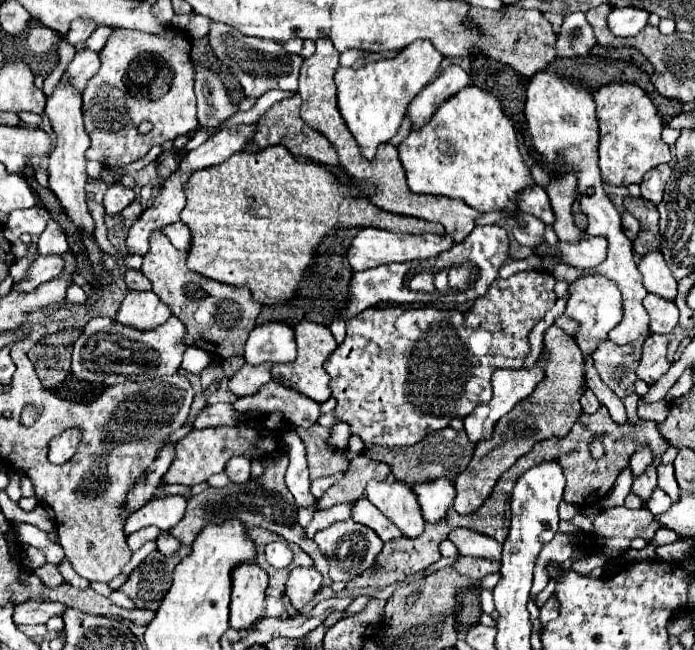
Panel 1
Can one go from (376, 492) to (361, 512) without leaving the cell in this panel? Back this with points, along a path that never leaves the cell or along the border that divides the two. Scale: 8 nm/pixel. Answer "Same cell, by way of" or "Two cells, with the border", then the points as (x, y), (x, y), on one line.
Two cells, with the border (364, 495), (374, 507), (377, 507), (397, 528), (401, 529), (403, 536)

